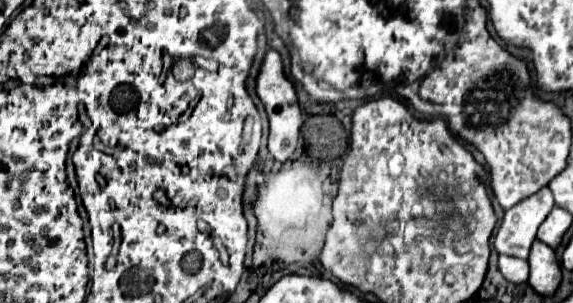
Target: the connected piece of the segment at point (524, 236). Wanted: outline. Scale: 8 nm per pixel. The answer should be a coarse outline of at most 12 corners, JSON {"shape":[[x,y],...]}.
{"shape":[[547,188],[505,210],[495,250],[527,260],[553,206]]}

